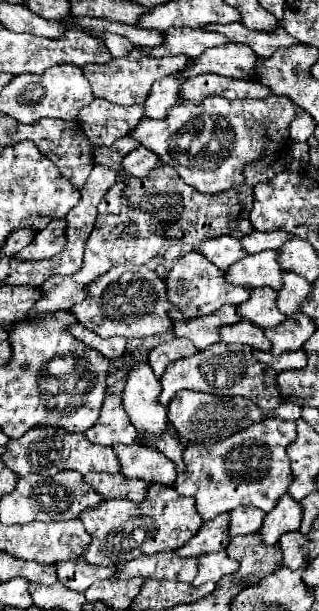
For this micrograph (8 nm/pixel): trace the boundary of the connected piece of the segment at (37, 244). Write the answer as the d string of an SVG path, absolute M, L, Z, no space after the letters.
M59 219L59 221L51 221L45 229L41 229L37 235L35 235L35 241L16 254L16 259L31 259L31 261L37 261L37 259L51 259L53 255L57 255L59 251L65 249L67 245L67 237L65 237L65 229L67 229L67 223L65 219Z

